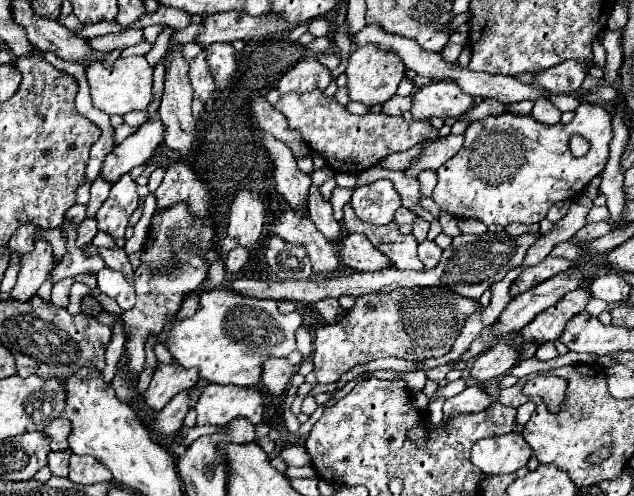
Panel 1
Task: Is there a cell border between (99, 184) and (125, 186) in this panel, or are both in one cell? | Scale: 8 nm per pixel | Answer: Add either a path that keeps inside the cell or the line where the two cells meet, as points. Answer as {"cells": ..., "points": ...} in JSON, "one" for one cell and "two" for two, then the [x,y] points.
{"cells":"two","points":[[95,218],[98,209],[103,205],[103,202],[107,199],[108,193],[111,191],[112,185]]}

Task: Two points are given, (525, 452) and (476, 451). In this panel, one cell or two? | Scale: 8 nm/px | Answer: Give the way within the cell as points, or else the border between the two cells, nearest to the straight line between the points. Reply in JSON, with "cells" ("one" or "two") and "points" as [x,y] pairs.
{"cells":"one","points":[[505,449],[486,457]]}

